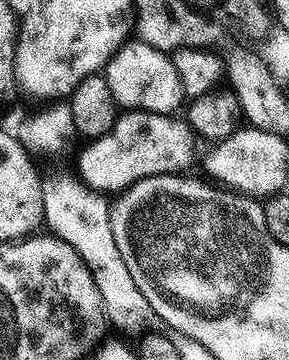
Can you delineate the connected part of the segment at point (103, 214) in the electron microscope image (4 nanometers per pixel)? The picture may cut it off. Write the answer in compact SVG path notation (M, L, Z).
M56 179L43 186L42 218L45 226L72 244L76 253L80 253L80 257L89 265L109 322L124 331L141 332L147 326L146 318L151 318L152 312L144 293L140 293L136 281L132 281L132 273L128 273L128 265L124 265L120 249L116 249L116 237L112 237L110 224L111 204L105 194L97 193L81 180L74 179Z

